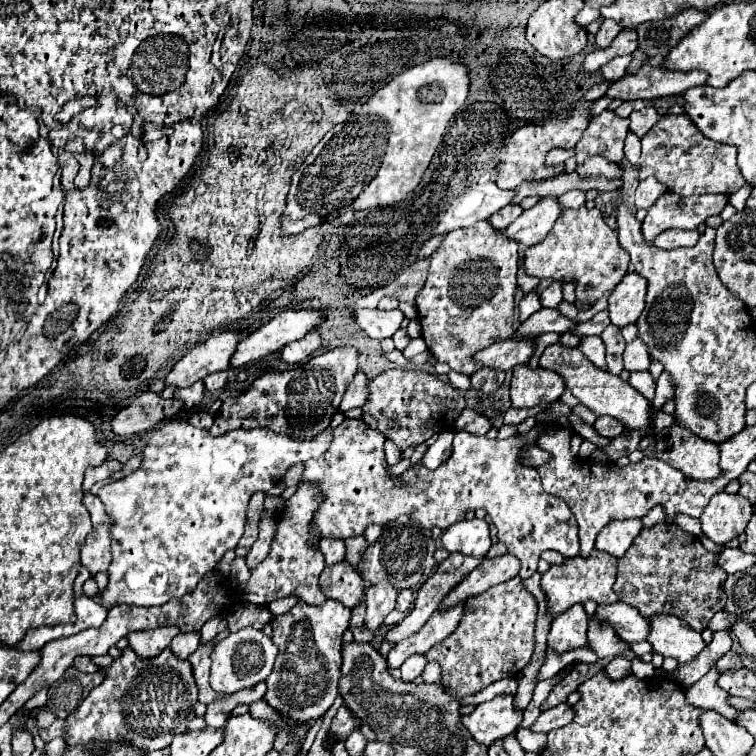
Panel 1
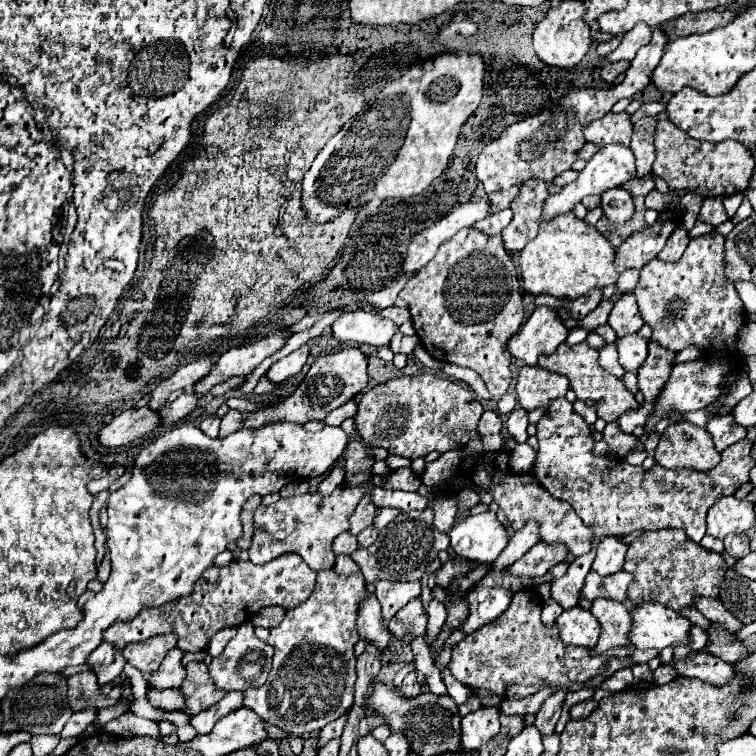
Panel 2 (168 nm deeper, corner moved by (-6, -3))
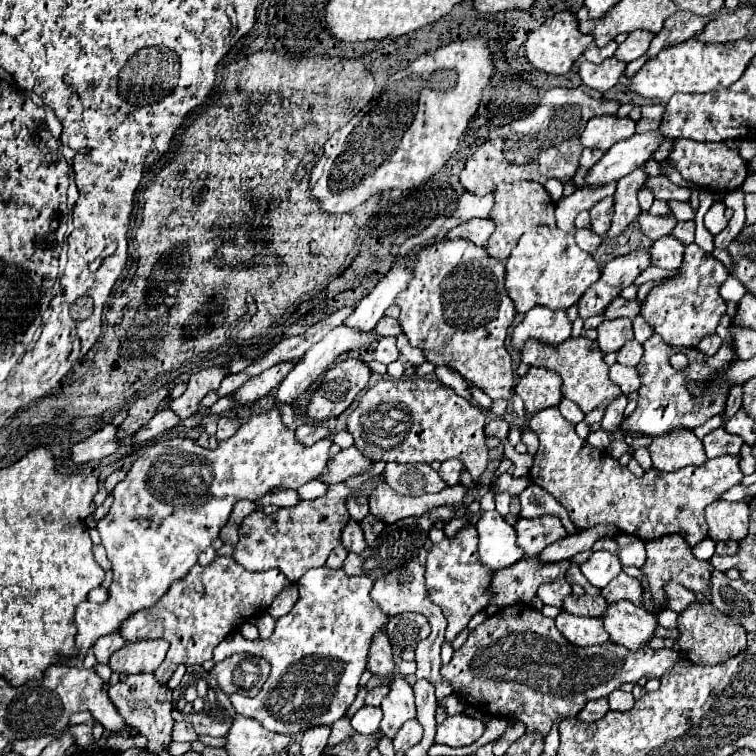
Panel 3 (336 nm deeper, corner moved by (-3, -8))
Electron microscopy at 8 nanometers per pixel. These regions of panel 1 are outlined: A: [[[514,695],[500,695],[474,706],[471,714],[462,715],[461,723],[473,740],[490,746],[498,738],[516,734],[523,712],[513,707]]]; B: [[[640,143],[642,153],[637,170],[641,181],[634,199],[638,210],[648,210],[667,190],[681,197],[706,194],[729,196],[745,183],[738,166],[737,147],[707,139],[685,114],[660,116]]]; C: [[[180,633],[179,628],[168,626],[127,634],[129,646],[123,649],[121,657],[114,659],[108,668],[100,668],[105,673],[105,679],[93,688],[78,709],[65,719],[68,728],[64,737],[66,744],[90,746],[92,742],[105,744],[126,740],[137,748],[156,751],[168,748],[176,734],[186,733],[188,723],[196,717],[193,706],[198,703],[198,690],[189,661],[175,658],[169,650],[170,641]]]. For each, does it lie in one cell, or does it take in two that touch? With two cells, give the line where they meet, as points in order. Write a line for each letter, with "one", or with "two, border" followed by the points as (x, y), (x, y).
A: one
B: two, border (641, 180), (652, 175), (668, 189)
C: two, border (128, 647), (142, 659), (151, 658), (165, 648), (168, 648)

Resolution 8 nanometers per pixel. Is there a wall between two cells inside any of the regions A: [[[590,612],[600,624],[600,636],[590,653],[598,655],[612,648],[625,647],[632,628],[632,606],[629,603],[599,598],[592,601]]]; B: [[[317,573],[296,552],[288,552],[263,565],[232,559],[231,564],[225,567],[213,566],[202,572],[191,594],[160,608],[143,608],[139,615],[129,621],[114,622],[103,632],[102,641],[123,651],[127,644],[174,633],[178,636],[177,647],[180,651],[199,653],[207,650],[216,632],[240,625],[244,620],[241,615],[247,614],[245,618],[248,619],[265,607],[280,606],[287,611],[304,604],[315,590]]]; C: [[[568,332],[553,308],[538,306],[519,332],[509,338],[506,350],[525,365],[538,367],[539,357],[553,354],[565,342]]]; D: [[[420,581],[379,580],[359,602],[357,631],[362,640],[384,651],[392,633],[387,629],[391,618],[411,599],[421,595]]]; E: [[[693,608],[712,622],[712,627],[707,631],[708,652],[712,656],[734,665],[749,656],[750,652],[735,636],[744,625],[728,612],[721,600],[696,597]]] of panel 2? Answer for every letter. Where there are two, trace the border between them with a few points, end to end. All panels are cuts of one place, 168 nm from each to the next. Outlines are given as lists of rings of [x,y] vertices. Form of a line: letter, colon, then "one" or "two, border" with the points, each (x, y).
A: one
B: one
C: one
D: two, border (372, 588), (374, 596), (380, 604), (381, 621), (386, 626)
E: two, border (712, 624), (720, 624), (734, 634)

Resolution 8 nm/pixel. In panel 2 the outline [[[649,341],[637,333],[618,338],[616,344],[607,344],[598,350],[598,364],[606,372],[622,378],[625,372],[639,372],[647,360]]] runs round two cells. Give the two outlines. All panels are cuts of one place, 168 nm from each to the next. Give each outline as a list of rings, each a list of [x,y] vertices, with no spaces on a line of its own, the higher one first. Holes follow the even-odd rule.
[[[637,333],[618,338],[616,347],[619,363],[627,372],[639,372],[647,360],[649,341]]]
[[[607,344],[598,350],[598,364],[600,364],[606,372],[622,378],[626,370],[619,363],[619,356],[616,344]]]

